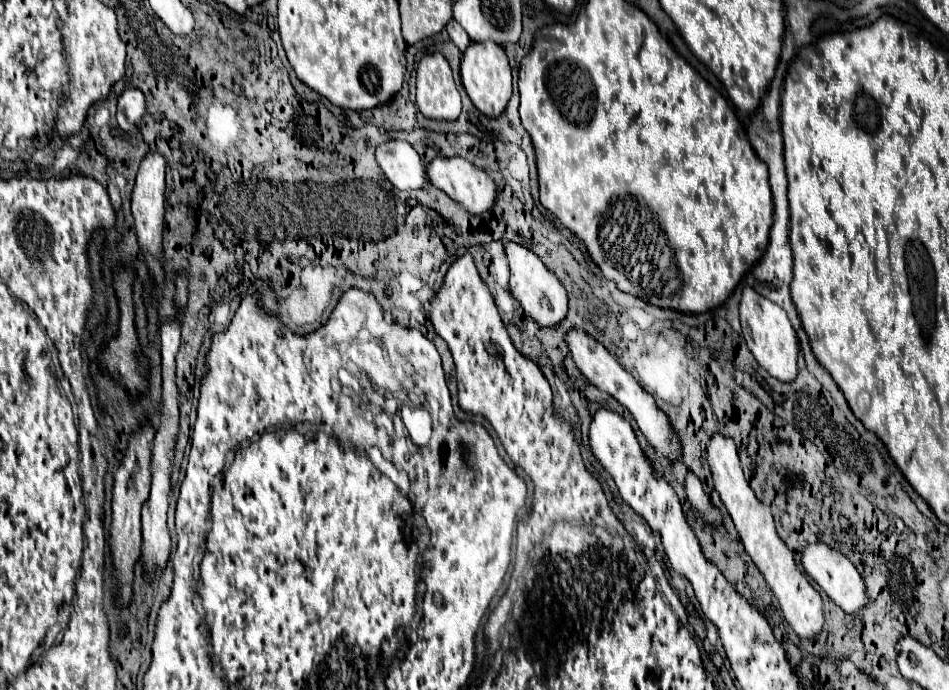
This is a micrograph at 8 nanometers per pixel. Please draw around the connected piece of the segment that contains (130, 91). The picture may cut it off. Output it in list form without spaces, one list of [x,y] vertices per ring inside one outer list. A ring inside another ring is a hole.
[[[127,88],[117,102],[117,124],[123,132],[129,132],[143,124],[147,114],[145,94],[139,88]]]

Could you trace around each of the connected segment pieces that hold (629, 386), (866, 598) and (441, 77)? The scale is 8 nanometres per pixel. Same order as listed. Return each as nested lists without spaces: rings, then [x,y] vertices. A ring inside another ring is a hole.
[[[571,328],[565,334],[565,340],[567,340],[567,346],[571,350],[571,356],[573,356],[575,364],[577,364],[577,368],[583,372],[583,376],[593,386],[597,386],[599,390],[611,394],[615,400],[619,400],[635,416],[639,430],[643,432],[643,436],[647,438],[647,442],[651,442],[651,446],[657,452],[661,452],[665,458],[677,460],[679,454],[681,454],[681,442],[679,442],[677,434],[673,432],[667,416],[657,408],[657,404],[653,402],[653,398],[635,382],[635,378],[609,354],[609,350],[603,344],[599,344],[593,336],[589,336],[587,332],[577,330],[577,328]]]
[[[809,544],[801,552],[801,564],[805,566],[805,572],[827,592],[827,596],[839,608],[843,608],[847,614],[851,614],[851,616],[861,614],[867,606],[873,604],[873,598],[867,594],[867,586],[865,586],[865,580],[863,580],[861,572],[851,564],[849,558],[841,556],[839,552],[831,550],[829,546],[825,546],[825,544]]]
[[[425,54],[417,64],[417,108],[425,118],[455,120],[461,114],[461,96],[443,54]]]

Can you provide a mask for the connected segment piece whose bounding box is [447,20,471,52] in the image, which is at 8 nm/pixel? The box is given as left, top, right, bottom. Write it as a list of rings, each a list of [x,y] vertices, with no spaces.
[[[449,20],[447,32],[449,32],[451,40],[457,44],[457,48],[459,48],[461,52],[465,52],[465,48],[471,44],[471,40],[469,40],[467,32],[461,28],[461,24],[457,24],[457,20]]]

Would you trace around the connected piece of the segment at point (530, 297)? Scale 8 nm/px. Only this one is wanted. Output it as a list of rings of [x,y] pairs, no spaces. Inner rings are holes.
[[[517,242],[505,244],[505,256],[511,268],[511,294],[521,304],[521,308],[541,326],[557,326],[567,314],[567,294],[563,284],[555,278],[553,272],[545,268],[541,258],[531,250],[519,246]]]

